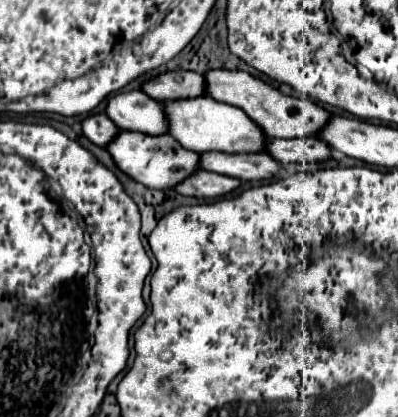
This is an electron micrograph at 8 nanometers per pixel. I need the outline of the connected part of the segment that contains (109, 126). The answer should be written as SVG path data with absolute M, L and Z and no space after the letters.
M105 113L85 117L81 121L81 127L83 127L83 135L99 147L107 147L107 143L119 133L115 123Z

